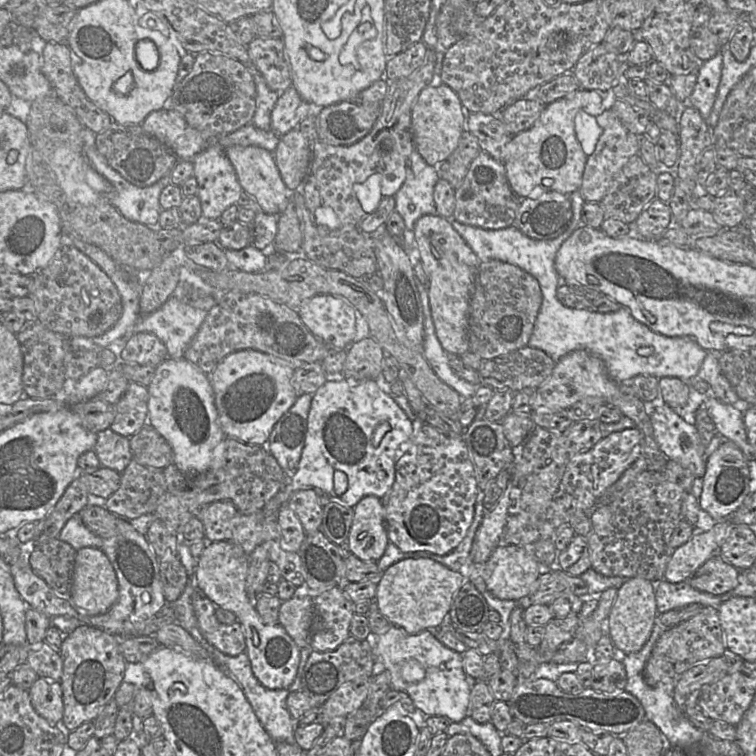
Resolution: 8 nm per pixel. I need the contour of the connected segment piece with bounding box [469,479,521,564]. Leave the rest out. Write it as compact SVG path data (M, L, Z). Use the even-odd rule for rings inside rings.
M510 483L498 500L496 506L487 512L476 531L469 559L475 564L484 564L494 549L502 541L502 534L509 515L509 507L520 497L521 489Z

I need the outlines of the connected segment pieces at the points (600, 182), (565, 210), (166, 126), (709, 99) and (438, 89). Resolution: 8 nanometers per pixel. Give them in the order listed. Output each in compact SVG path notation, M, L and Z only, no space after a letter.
M606 110L596 117L602 134L597 141L595 150L587 157L580 187L585 202L601 202L610 183L633 156L639 154L640 136L629 132L612 110Z
M551 190L536 198L520 199L512 225L532 239L549 240L561 235L571 219L569 195Z
M171 109L151 112L141 126L148 135L163 143L179 161L192 161L197 153L210 145L199 131L190 127L178 112Z
M716 54L703 62L698 69L698 77L688 105L696 108L702 118L708 120L716 100L722 77L723 55Z
M441 80L422 89L412 108L411 126L415 150L427 164L438 167L453 153L465 130L466 115L458 95Z

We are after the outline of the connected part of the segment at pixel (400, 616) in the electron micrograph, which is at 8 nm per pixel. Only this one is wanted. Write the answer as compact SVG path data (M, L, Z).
M431 558L402 559L381 574L377 583L375 601L378 610L390 624L403 629L406 633L414 635L425 630L434 632L441 625L444 617L449 614L454 595L465 581L469 581L467 576L459 571L452 571Z

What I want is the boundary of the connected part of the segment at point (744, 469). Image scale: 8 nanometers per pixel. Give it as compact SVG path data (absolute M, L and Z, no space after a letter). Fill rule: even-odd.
M716 432L706 447L706 471L702 478L702 493L699 506L716 522L729 520L743 504L750 492L749 462L742 450L731 440Z

